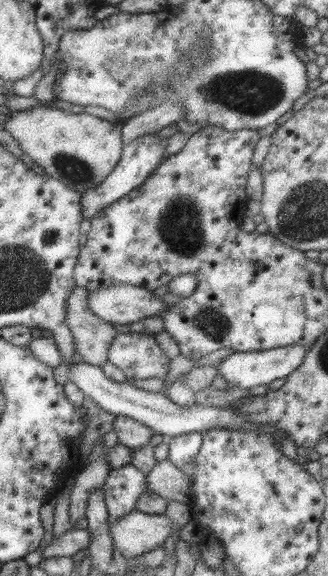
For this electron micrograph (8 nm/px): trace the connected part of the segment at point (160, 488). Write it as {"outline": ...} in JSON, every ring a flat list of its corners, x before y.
{"outline":[[167,458,158,461,145,475,144,480,146,480,144,491,154,492,170,502,177,501,191,505,189,476,177,469]]}

